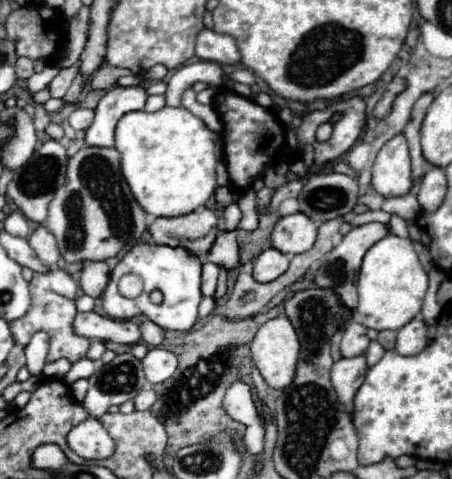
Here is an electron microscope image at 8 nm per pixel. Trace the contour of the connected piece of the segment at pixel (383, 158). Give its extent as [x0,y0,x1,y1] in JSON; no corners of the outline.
[373,134,411,196]

